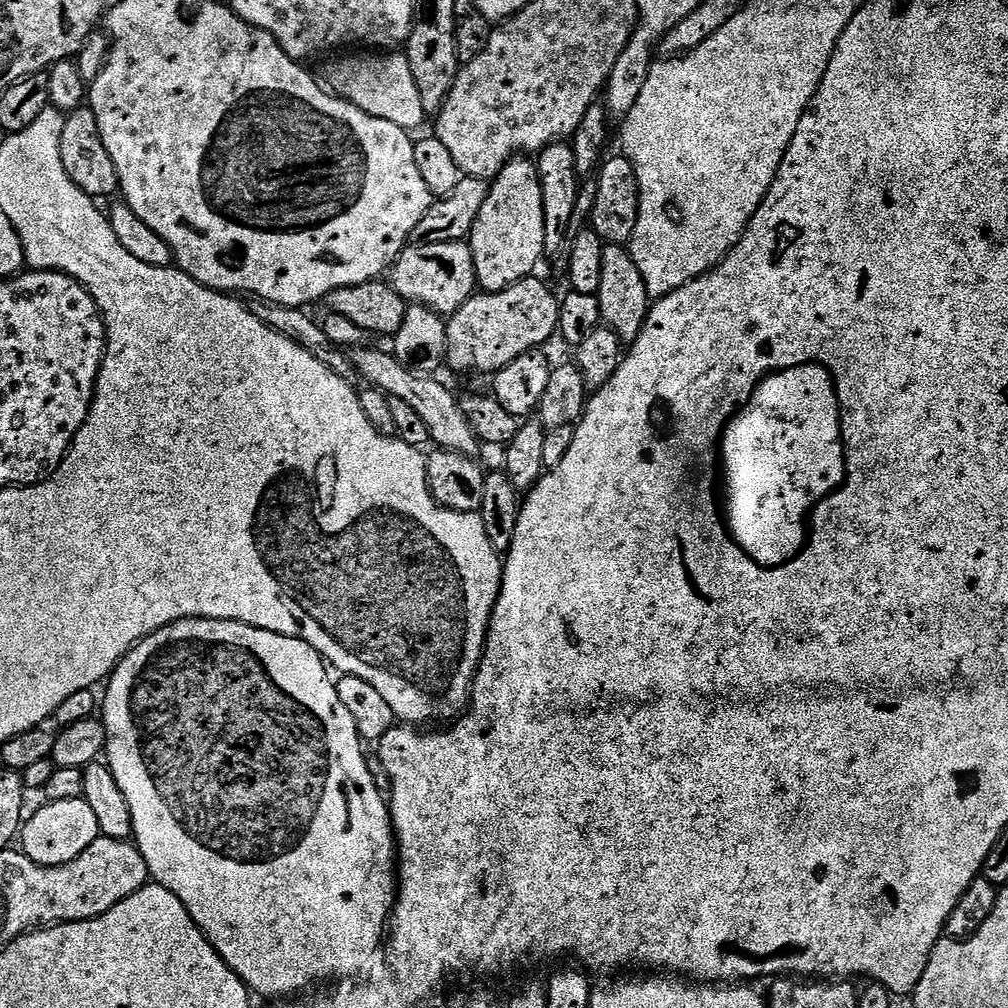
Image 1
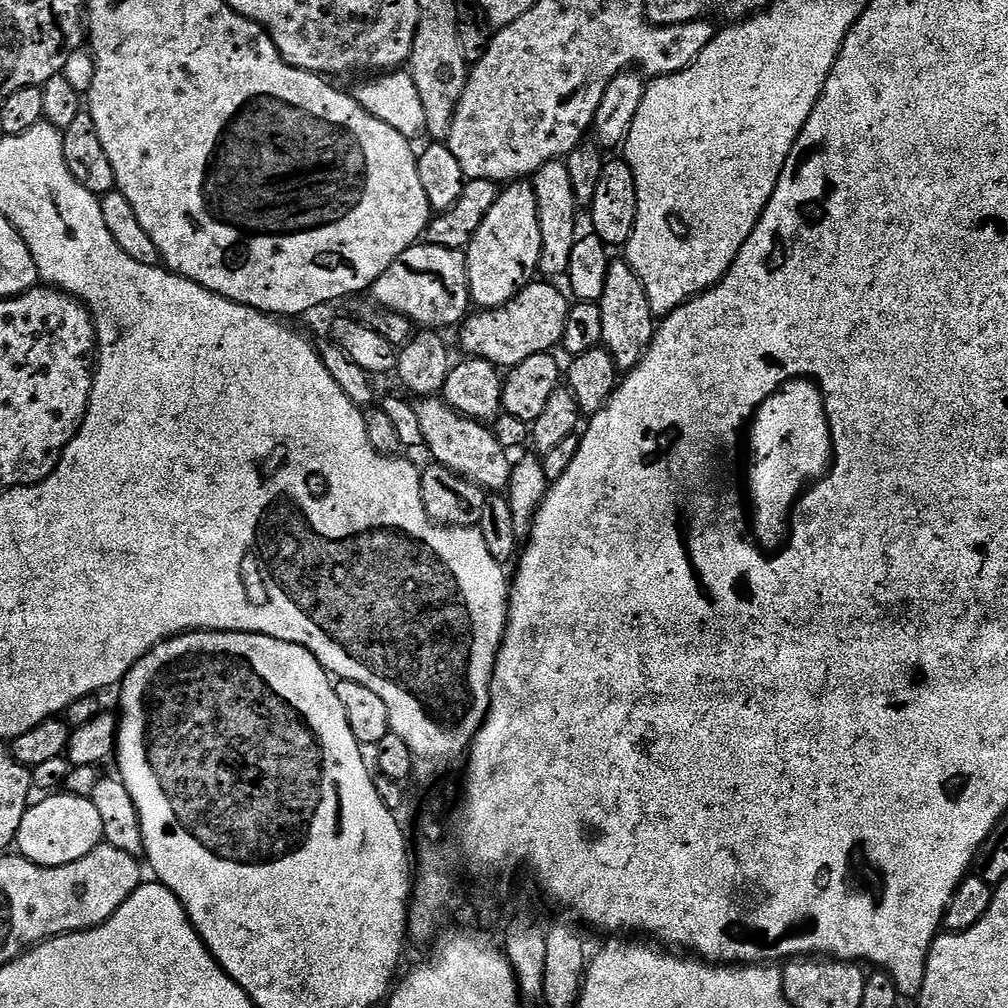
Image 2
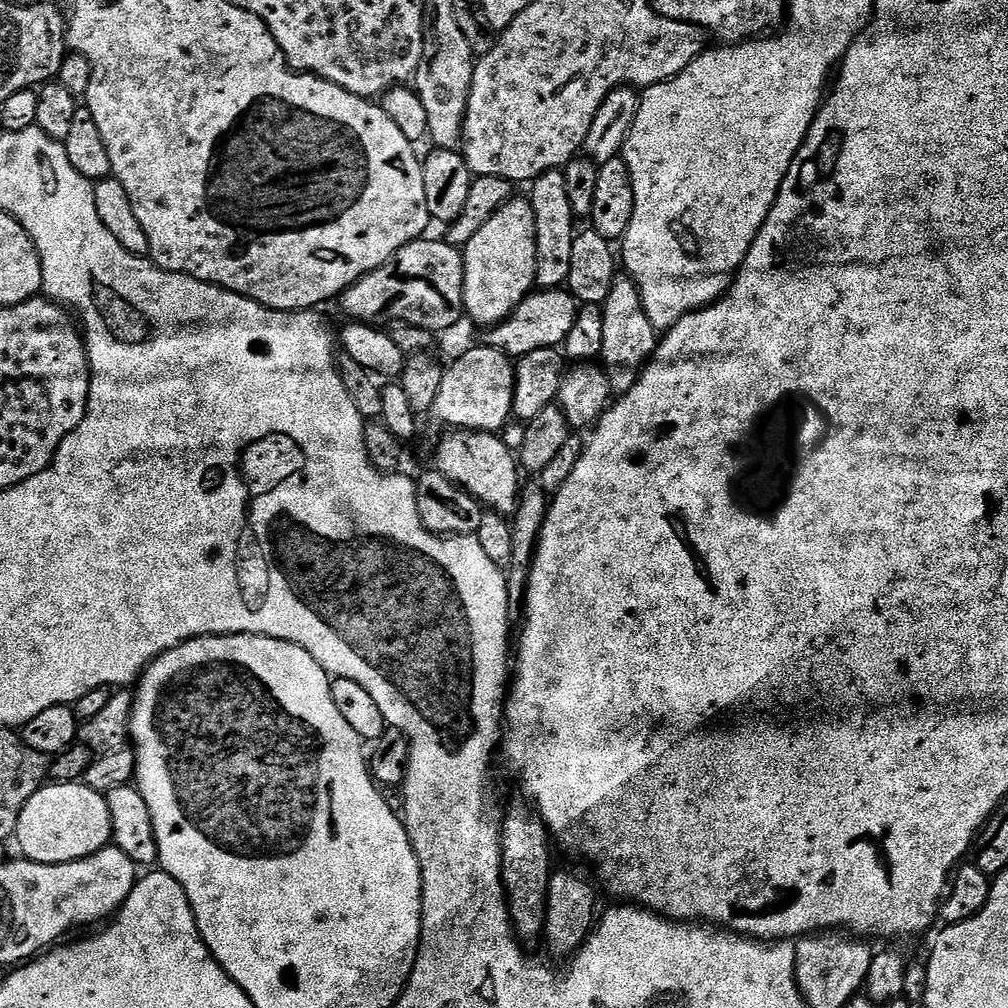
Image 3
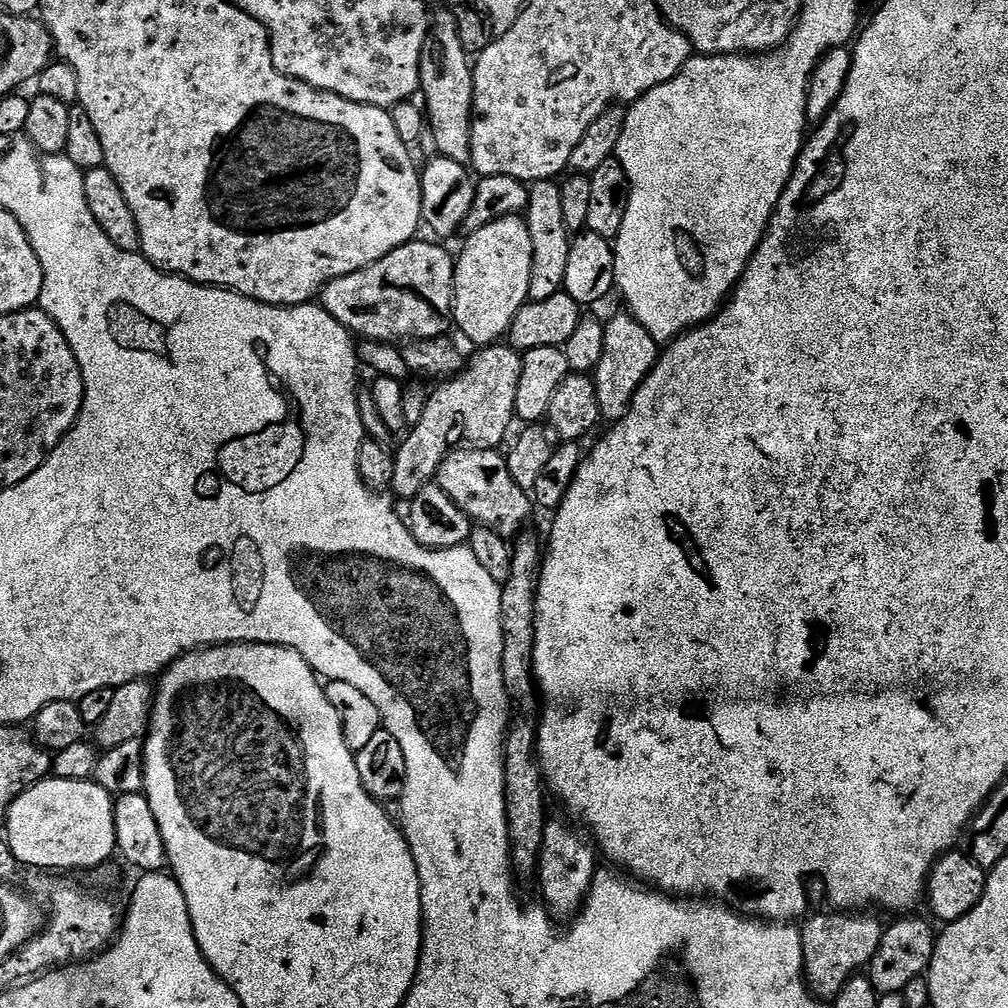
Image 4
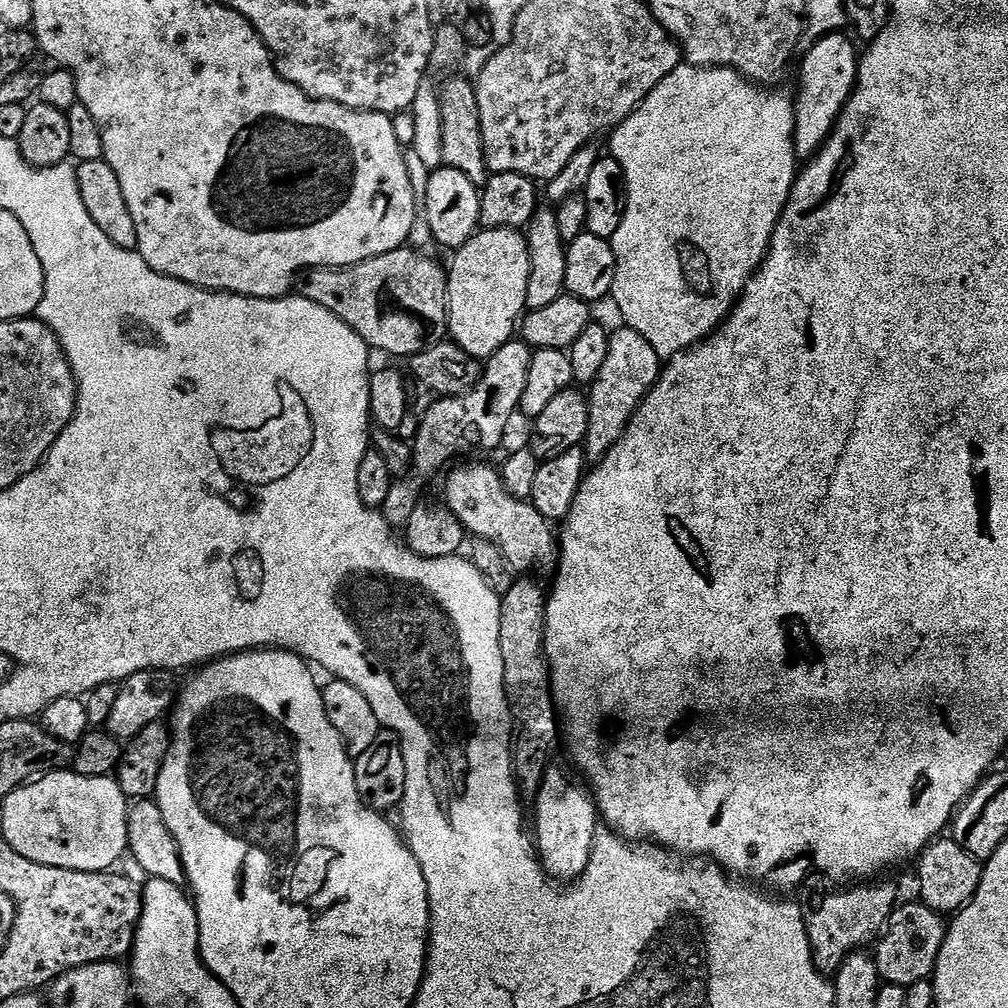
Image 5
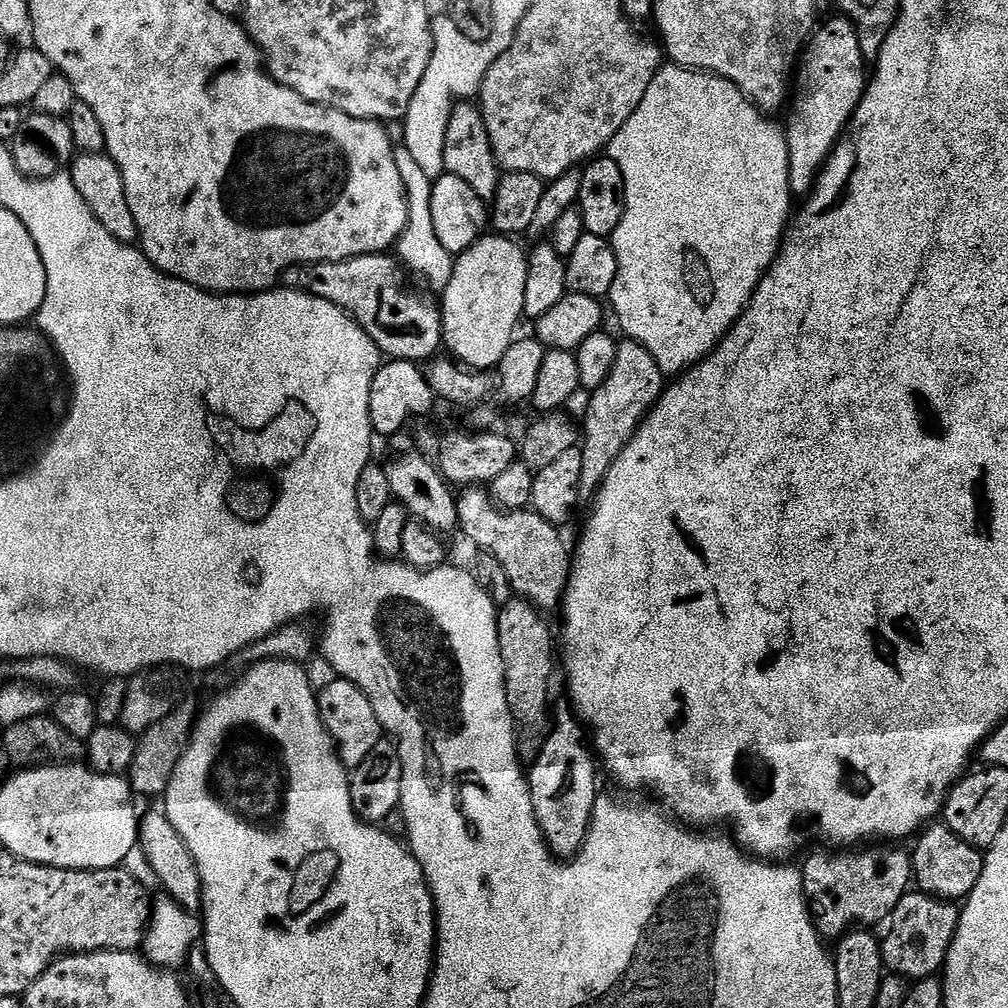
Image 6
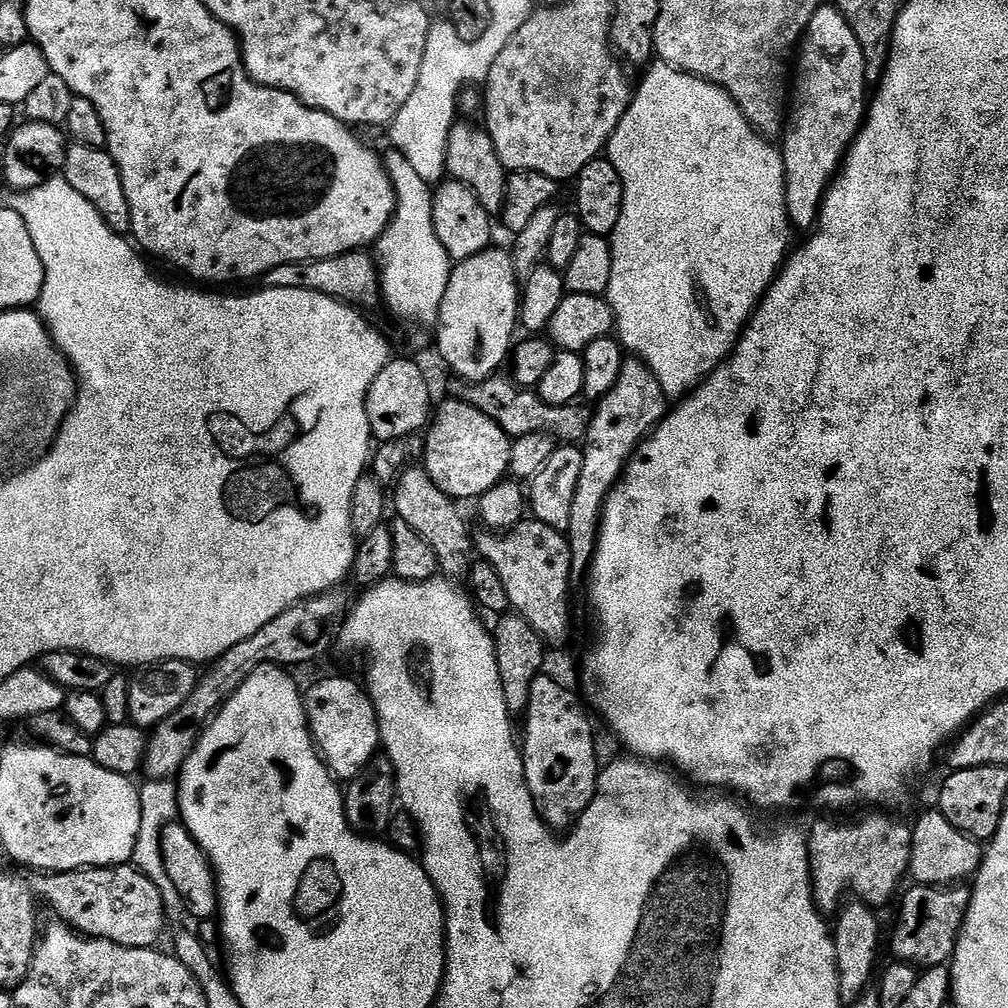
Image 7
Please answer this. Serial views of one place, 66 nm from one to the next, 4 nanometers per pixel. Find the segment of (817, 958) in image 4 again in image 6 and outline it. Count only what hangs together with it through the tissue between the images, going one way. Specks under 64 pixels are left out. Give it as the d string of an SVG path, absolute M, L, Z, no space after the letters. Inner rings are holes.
M880 846L869 852L864 850L820 850L813 856L808 856L802 863L804 877L804 897L808 899L808 912L812 921L816 923L821 937L828 942L839 941L840 937L860 926L876 926L889 919L892 911L907 896L910 885L913 883L912 858L907 851L903 852L900 846Z

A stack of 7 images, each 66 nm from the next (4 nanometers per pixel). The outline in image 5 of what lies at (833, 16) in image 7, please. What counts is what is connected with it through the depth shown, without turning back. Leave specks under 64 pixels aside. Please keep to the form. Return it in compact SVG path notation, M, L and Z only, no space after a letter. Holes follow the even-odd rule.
M843 31L832 32L813 41L812 49L800 64L800 93L794 96L794 150L797 157L811 158L820 151L856 88L856 75L860 69L858 48L856 52L851 35L844 35Z

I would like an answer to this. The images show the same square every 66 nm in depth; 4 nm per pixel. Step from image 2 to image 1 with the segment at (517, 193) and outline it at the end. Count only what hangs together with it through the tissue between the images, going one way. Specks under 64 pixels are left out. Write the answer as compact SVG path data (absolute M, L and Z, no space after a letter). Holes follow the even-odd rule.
M517 158L509 160L508 165L502 169L497 176L488 185L488 197L486 202L482 202L482 211L478 213L478 218L472 227L472 235L470 243L472 246L472 253L474 254L474 266L476 267L476 282L477 285L485 292L501 292L510 286L514 286L520 280L524 280L527 276L533 275L537 271L536 263L539 260L545 259L544 254L544 231L546 230L546 222L544 221L544 191L542 190L542 182L540 181L540 169L535 163L532 164L528 158Z

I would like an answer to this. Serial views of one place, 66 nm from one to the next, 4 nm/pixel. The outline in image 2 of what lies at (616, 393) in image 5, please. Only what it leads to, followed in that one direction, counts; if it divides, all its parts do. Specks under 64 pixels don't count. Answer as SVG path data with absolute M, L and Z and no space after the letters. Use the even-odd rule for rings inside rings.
M613 259L609 263L606 270L606 290L602 290L602 298L598 303L602 310L603 347L611 353L617 369L627 374L647 354L658 327L646 298L646 290L638 274L634 274L634 270L628 265L627 259Z

